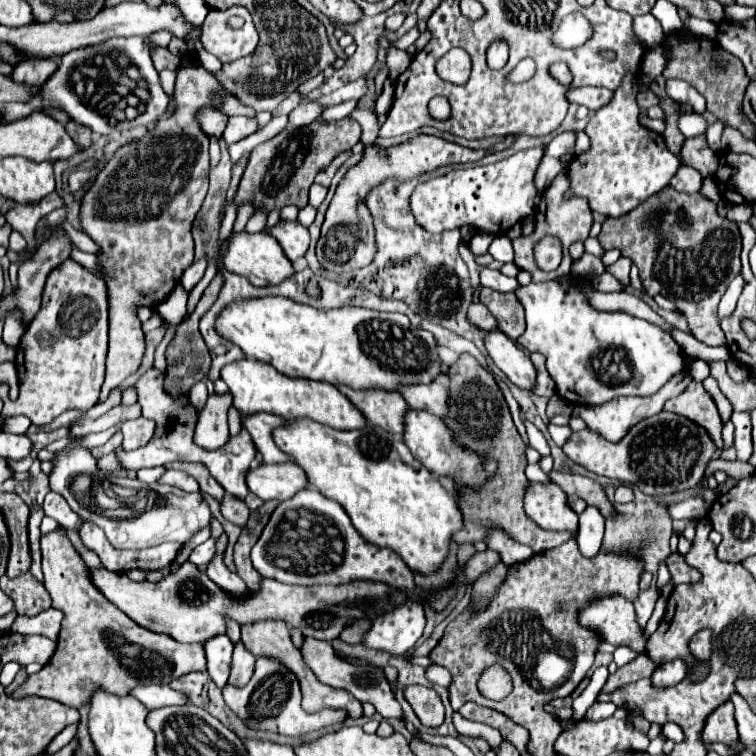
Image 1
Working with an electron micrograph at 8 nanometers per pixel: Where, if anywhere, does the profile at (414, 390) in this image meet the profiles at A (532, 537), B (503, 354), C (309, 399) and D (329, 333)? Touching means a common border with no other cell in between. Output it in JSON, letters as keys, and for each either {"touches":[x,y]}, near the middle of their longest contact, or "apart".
{"A":{"touches":[446,403]},"B":"apart","C":"apart","D":{"touches":[412,383]}}

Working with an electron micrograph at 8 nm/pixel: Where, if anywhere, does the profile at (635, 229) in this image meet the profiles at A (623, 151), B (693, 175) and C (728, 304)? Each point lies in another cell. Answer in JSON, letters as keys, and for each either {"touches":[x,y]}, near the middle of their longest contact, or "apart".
{"A":{"touches":[638,205]},"B":{"touches":[680,191]},"C":{"touches":[723,294]}}

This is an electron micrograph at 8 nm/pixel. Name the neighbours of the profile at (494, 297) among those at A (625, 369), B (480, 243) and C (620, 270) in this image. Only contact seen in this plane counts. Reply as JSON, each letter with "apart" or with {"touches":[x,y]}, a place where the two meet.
{"A":{"touches":[524,314]},"B":"apart","C":"apart"}

